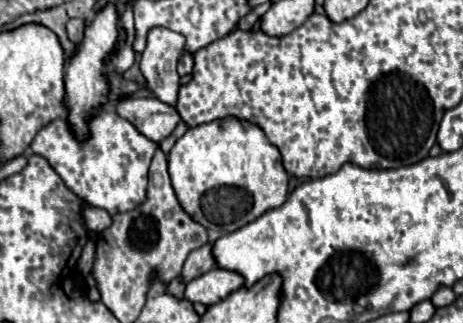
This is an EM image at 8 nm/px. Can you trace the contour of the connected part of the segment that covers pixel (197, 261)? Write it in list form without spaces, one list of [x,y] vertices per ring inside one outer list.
[[[208,243],[208,245],[204,245],[204,247],[200,247],[200,249],[196,249],[196,251],[192,251],[188,255],[188,259],[186,259],[184,267],[182,267],[182,275],[180,277],[182,277],[184,283],[190,283],[192,279],[208,273],[212,267],[214,267],[212,243]]]

